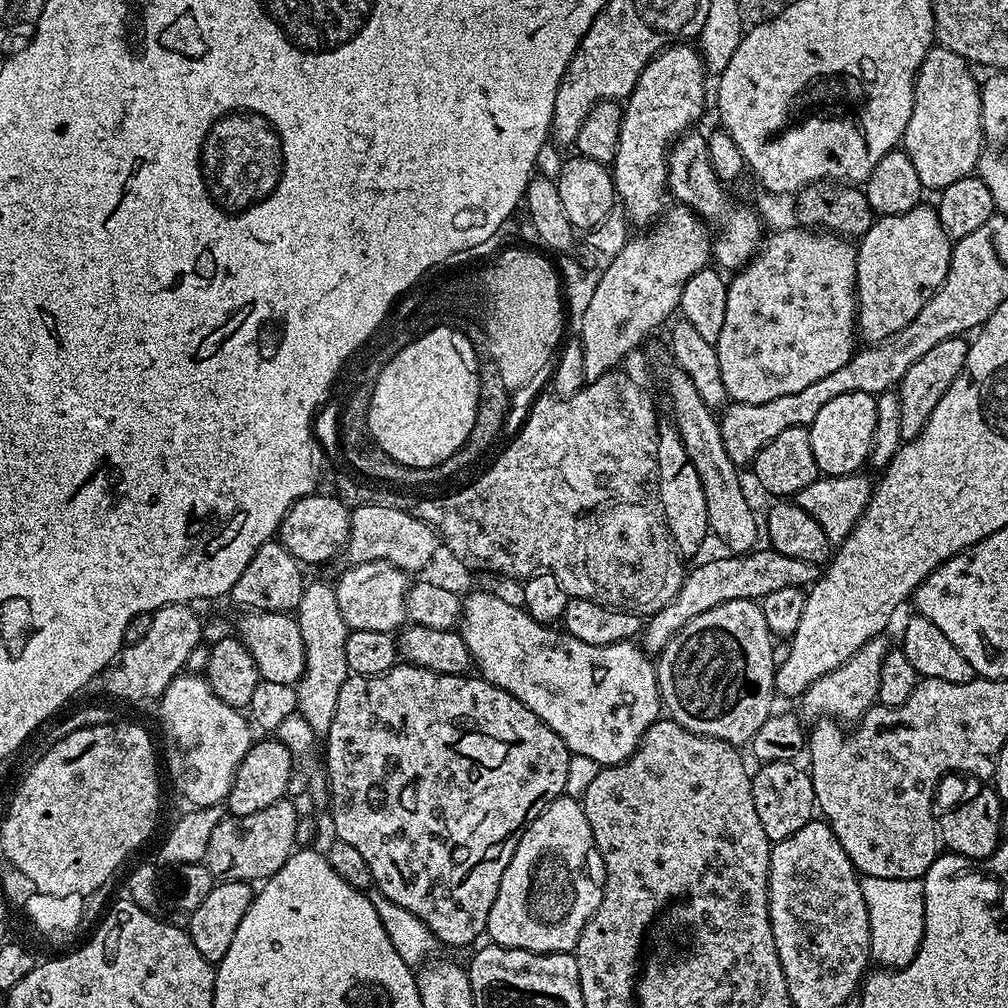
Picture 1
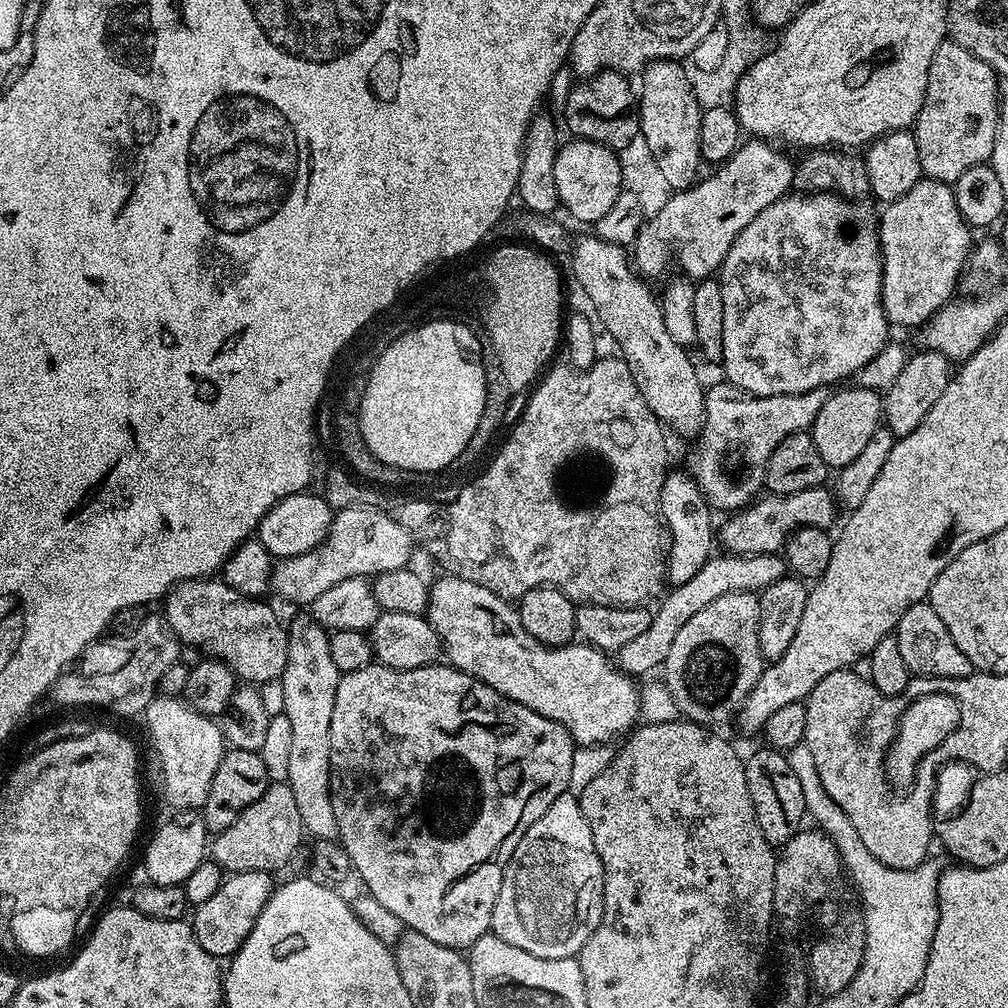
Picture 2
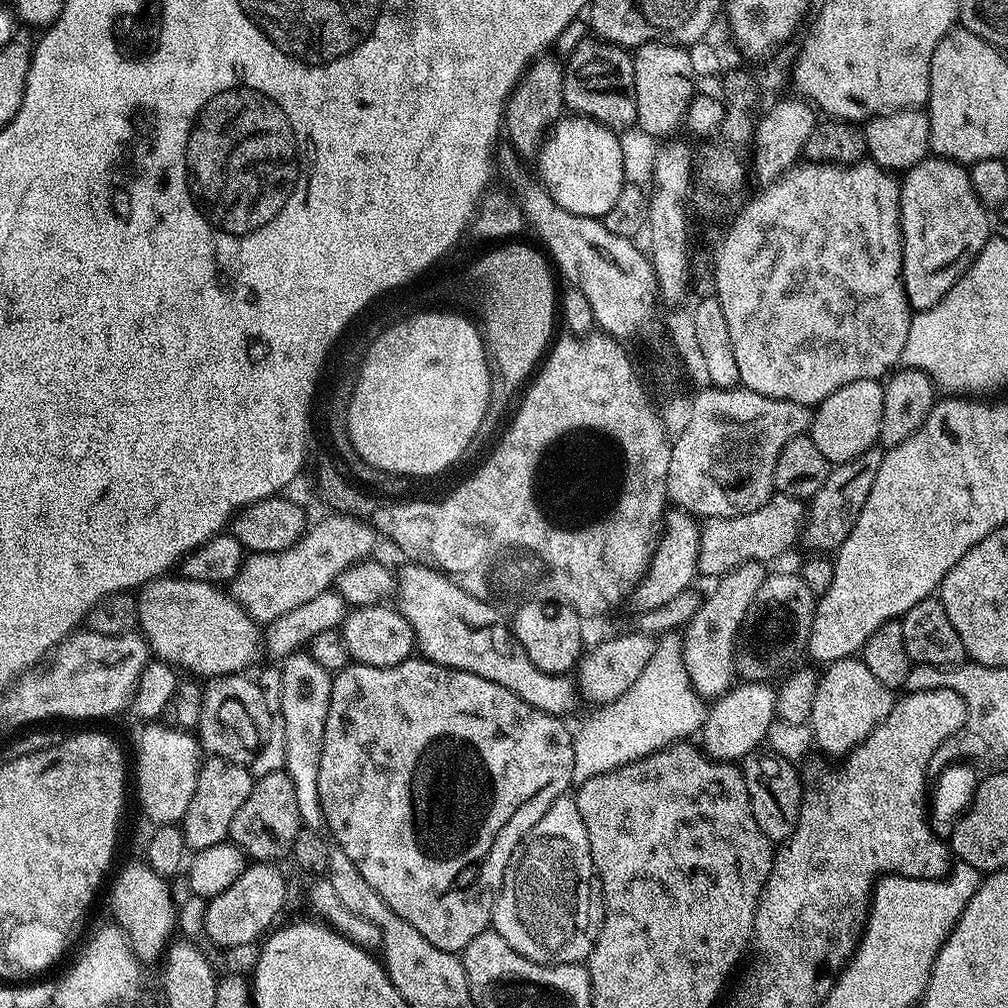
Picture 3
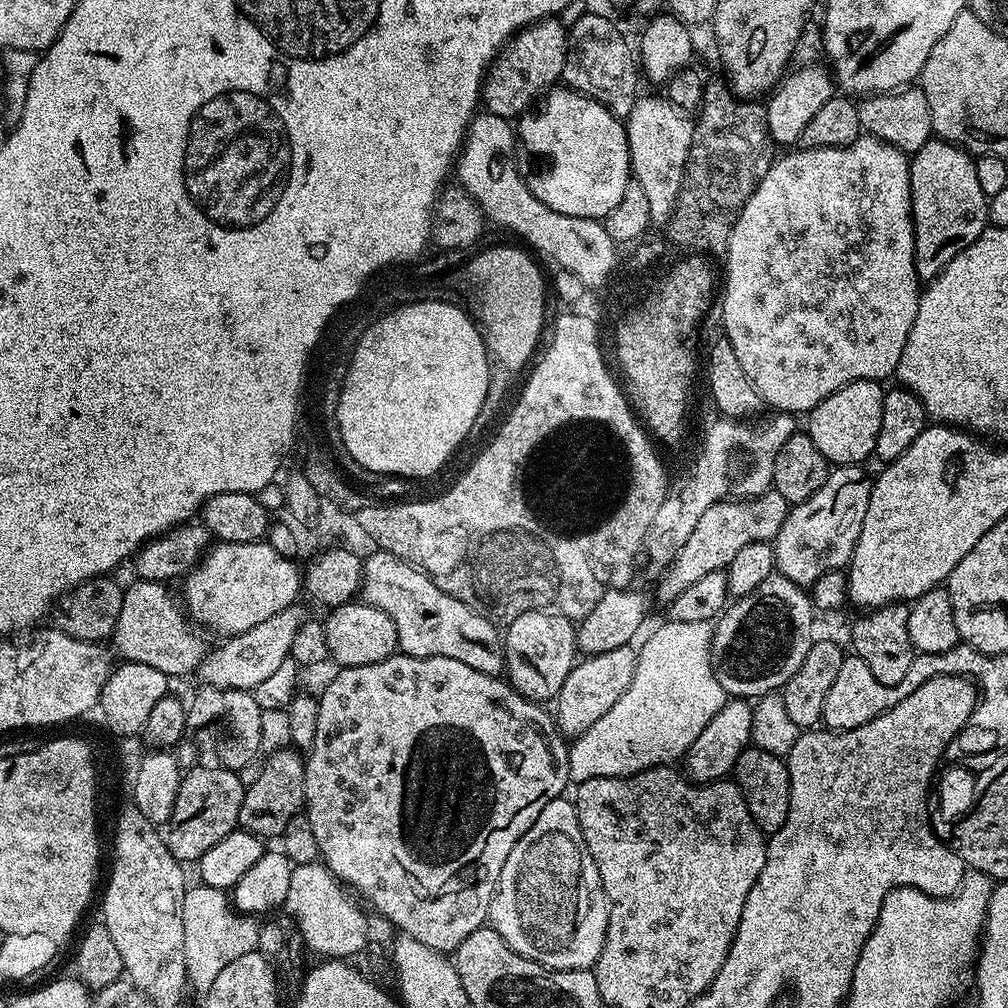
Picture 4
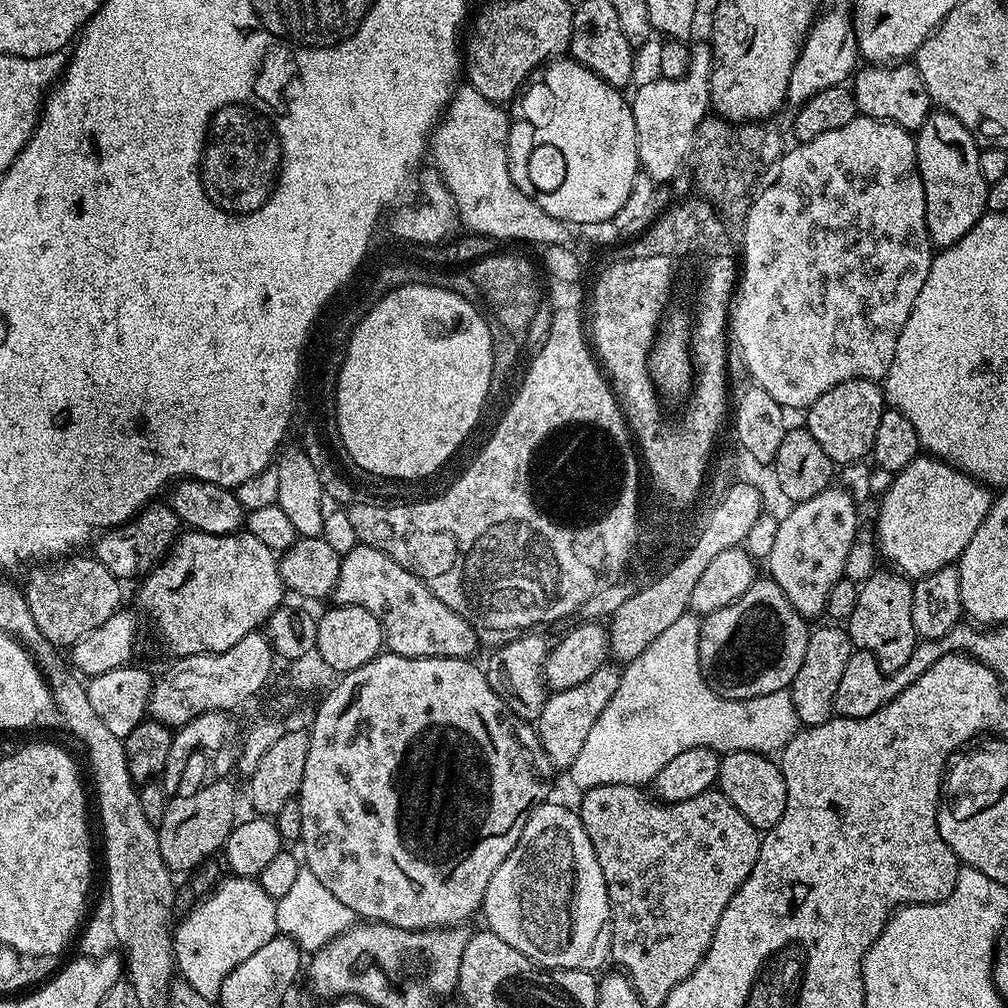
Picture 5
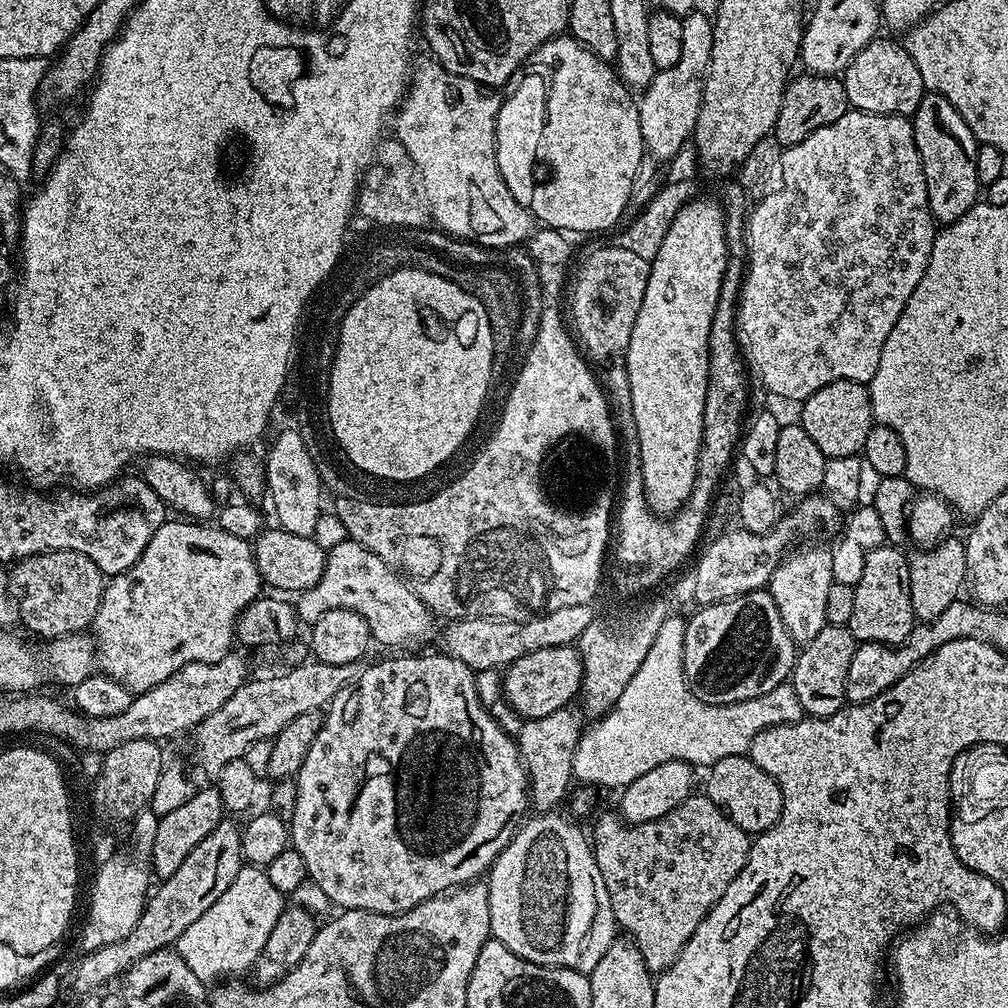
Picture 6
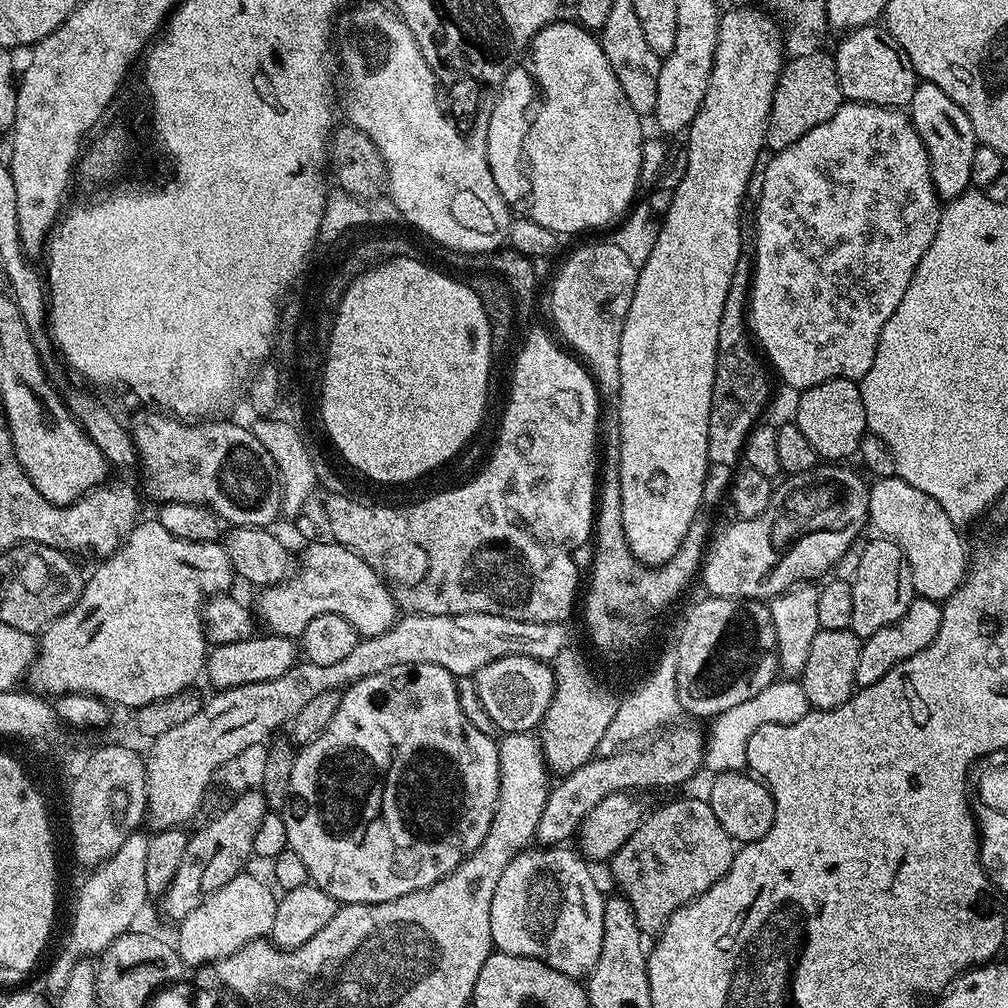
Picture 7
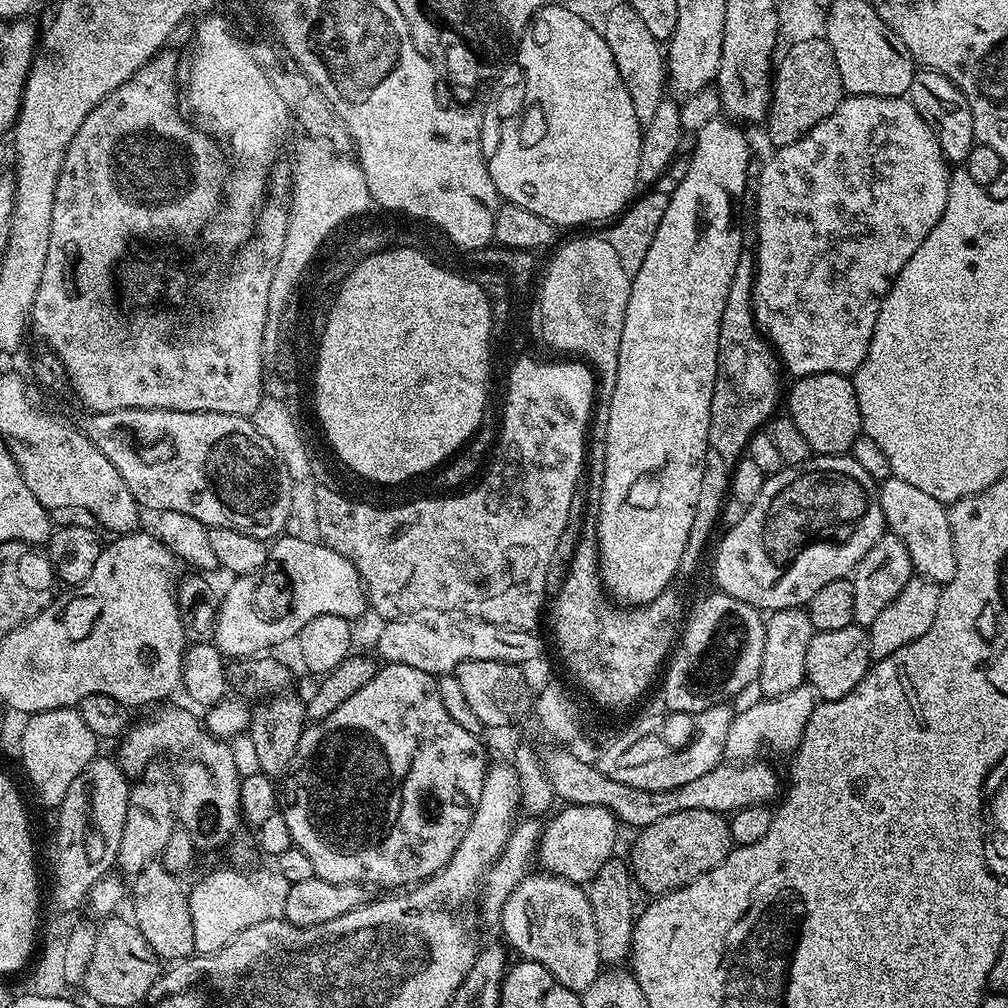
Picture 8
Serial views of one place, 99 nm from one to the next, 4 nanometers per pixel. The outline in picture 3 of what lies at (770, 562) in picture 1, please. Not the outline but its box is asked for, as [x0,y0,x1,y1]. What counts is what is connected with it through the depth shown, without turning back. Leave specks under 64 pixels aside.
[574,630,658,706]

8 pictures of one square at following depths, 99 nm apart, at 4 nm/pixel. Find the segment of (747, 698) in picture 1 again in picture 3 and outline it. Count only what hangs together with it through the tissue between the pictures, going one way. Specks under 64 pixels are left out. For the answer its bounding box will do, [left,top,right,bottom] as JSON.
[682,561,770,698]

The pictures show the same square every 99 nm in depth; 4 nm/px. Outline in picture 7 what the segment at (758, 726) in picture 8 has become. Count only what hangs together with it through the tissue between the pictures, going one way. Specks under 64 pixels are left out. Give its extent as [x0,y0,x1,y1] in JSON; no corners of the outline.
[703,678,810,774]

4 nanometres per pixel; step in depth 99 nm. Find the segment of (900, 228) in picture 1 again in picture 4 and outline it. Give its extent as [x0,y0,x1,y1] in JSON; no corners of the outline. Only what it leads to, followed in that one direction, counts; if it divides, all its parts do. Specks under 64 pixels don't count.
[910,138,989,282]

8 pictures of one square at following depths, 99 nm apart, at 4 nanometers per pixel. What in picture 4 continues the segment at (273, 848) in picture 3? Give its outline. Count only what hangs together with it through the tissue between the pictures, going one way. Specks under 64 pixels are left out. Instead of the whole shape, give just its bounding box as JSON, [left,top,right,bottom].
[239,746,305,838]

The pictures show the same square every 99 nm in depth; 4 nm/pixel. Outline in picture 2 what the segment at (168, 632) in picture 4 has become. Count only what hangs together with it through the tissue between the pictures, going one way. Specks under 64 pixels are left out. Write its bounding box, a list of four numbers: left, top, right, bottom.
[162,578,288,686]

